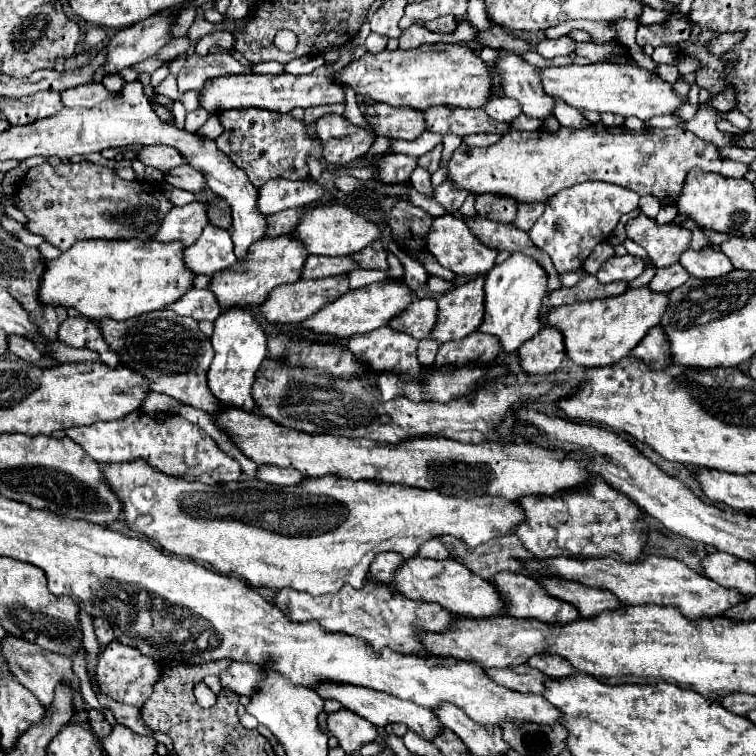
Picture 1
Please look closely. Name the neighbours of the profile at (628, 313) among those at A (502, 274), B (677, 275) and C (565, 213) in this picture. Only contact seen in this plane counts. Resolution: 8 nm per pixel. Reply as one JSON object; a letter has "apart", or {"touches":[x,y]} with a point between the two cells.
{"A":{"touches":[541,318]},"B":{"touches":[656,292]},"C":"apart"}

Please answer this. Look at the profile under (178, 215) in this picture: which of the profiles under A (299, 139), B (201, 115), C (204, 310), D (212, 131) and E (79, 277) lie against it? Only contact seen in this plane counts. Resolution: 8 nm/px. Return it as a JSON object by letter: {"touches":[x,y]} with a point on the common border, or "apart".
{"A":"apart","B":"apart","C":"apart","D":"apart","E":{"touches":[169,241]}}

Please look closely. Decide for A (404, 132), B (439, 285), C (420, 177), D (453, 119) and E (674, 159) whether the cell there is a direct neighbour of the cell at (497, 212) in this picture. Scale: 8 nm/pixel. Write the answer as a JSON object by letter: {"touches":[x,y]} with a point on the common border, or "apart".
{"A":"apart","B":"apart","C":"apart","D":"apart","E":{"touches":[498,196]}}

